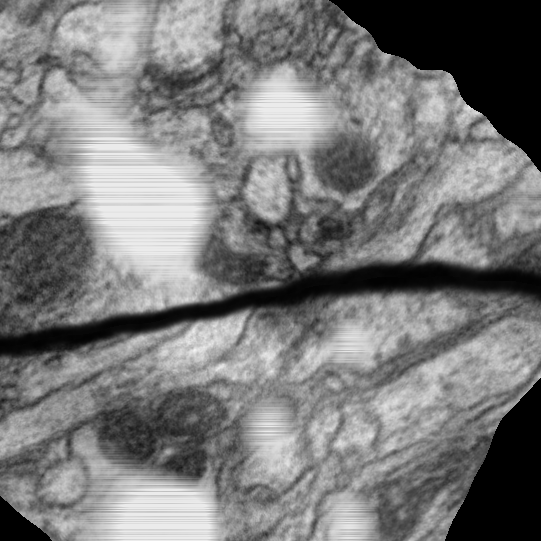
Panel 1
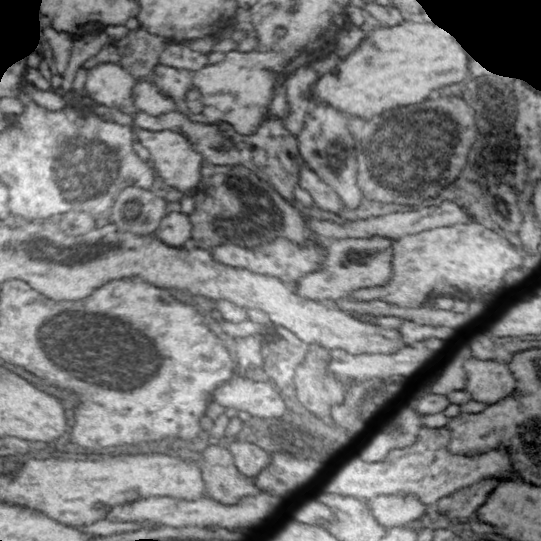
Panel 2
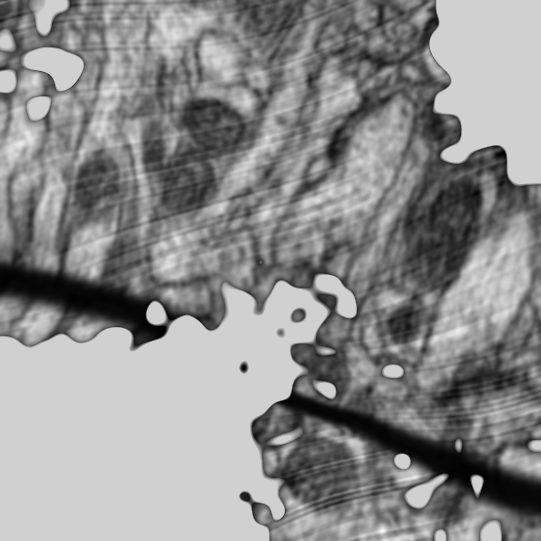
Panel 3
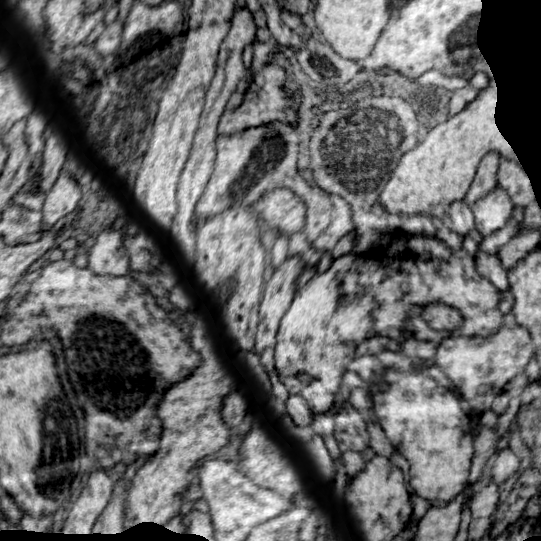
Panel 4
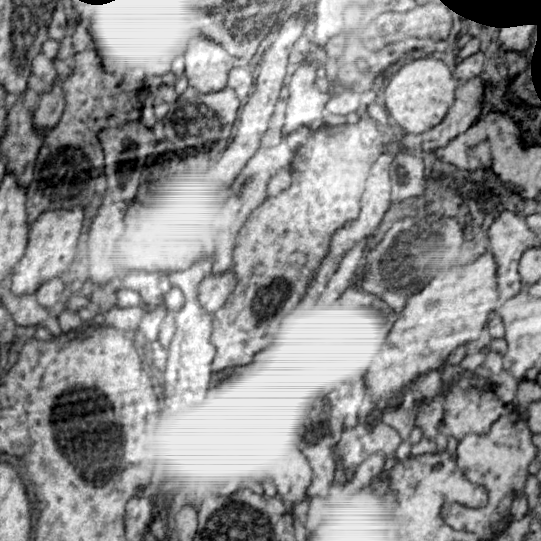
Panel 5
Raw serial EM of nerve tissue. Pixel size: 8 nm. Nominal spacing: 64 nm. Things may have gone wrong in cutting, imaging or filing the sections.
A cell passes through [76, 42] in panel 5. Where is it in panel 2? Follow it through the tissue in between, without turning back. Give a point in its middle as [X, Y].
[463, 503]

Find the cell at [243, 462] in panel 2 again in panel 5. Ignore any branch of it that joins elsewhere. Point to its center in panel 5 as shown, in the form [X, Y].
[50, 293]

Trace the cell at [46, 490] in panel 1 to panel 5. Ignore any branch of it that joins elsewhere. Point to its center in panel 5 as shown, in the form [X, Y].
[207, 67]

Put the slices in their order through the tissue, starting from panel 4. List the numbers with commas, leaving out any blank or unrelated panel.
4, 1, 2, 3, 5

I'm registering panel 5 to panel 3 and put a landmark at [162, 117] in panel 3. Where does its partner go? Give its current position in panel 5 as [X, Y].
[141, 117]

